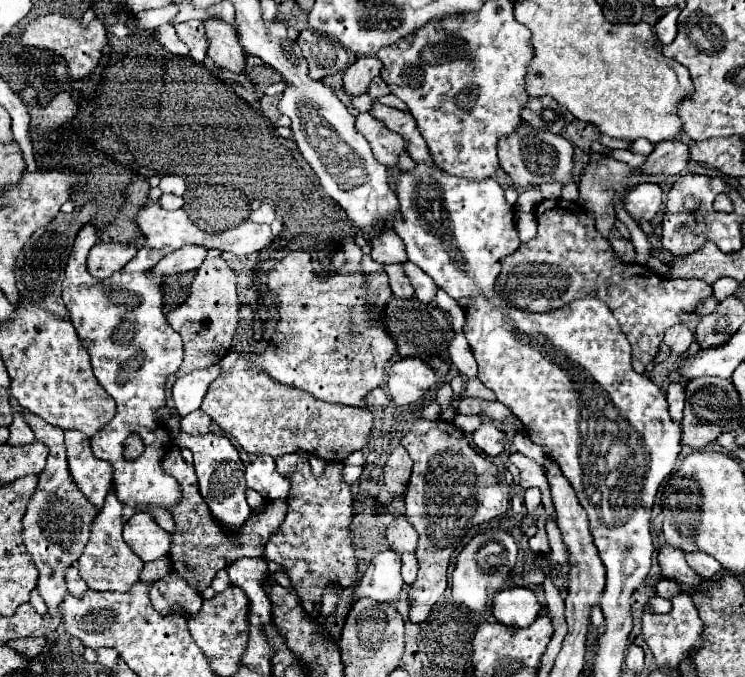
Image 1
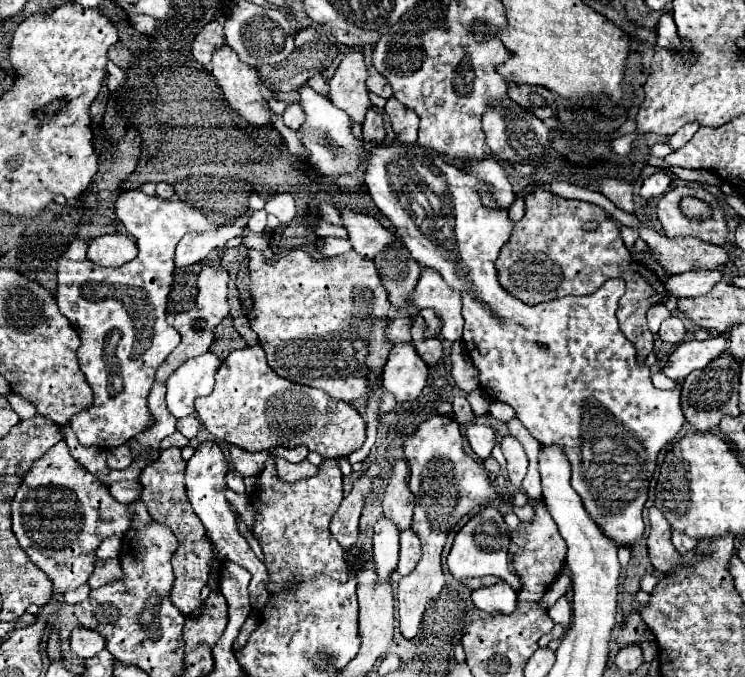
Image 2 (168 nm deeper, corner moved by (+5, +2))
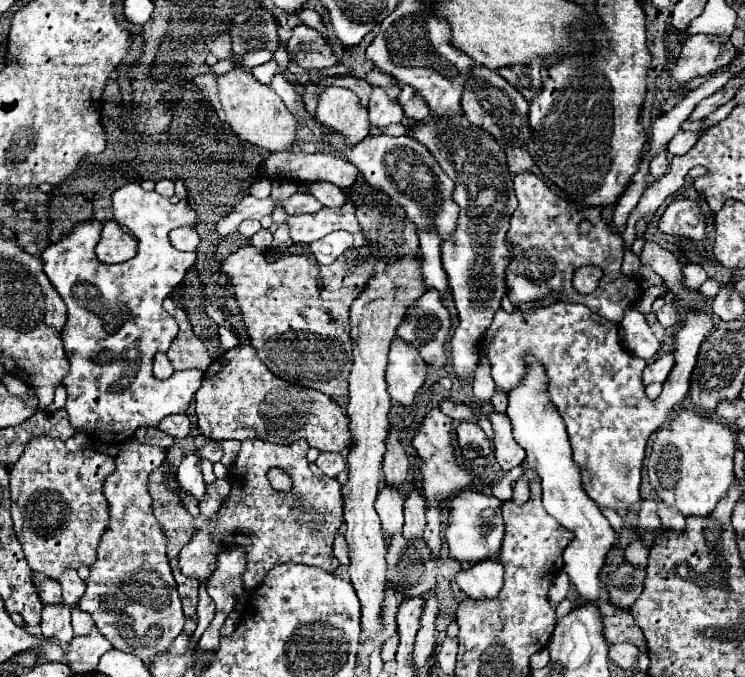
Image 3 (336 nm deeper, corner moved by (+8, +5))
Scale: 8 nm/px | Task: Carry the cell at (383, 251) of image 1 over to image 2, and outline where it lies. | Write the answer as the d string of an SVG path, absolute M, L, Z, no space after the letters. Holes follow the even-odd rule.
M339 209L339 215L349 233L349 241L359 255L373 259L387 247L387 243L393 243L393 235L377 219L351 209Z

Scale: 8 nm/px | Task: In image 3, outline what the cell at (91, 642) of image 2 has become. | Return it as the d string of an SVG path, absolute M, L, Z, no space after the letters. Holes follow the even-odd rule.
M78 606L72 608L72 628L74 628L74 636L88 636L94 630L94 626L96 624L94 624L94 620L92 620L90 614L78 610Z

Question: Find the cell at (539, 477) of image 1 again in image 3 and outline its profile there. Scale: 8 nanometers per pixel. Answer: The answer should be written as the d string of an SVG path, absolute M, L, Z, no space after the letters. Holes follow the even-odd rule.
M490 414L490 422L494 428L494 454L496 460L500 464L500 468L504 472L512 470L514 466L518 466L524 460L524 450L516 444L514 436L512 436L512 424L510 418L506 418L504 414Z

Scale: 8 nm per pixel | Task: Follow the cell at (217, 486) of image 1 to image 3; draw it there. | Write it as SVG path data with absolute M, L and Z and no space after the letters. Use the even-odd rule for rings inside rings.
M188 454L182 464L178 466L176 472L178 484L180 488L190 494L192 498L196 498L198 502L206 496L206 482L202 478L202 470L200 470L200 458L196 454Z

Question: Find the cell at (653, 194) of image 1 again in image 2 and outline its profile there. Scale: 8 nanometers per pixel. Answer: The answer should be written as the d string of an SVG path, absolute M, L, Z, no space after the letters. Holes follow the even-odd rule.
M653 173L653 175L649 175L649 177L643 181L643 187L641 187L639 195L645 197L645 199L661 197L661 195L667 191L669 183L671 183L671 179L669 179L665 173Z

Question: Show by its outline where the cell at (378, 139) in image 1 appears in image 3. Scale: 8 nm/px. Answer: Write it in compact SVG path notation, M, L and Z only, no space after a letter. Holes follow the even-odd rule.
M380 88L372 90L368 112L370 112L370 124L380 130L392 122L400 122L404 118L404 112L398 106L398 102L390 100Z

